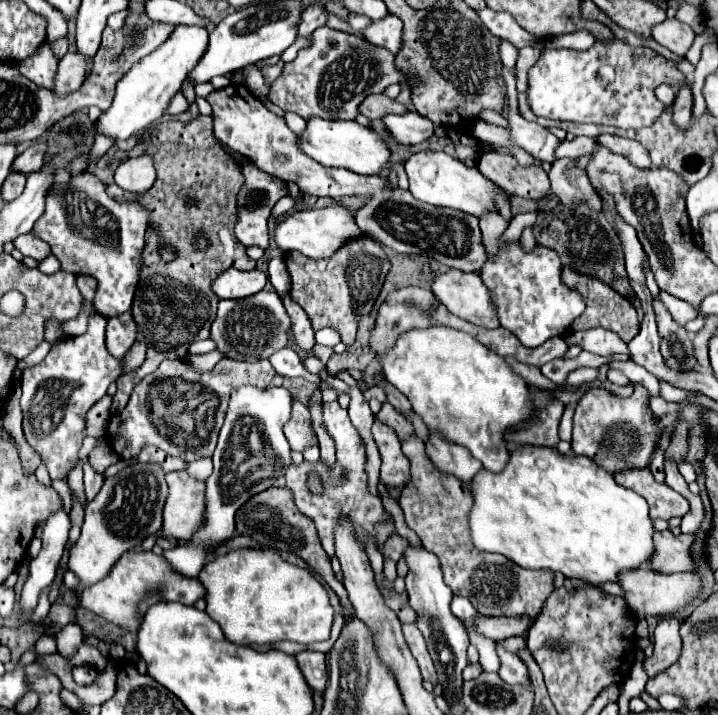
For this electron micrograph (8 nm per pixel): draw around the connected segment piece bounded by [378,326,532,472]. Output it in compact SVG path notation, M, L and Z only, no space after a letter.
M430 326L430 328L414 328L396 340L396 344L378 356L382 372L390 384L394 384L412 404L412 408L422 416L424 424L430 430L440 430L446 440L466 446L474 458L478 458L486 470L502 470L508 462L508 450L502 440L502 434L520 422L524 422L532 404L528 404L528 384L514 374L504 358L490 352L484 344L474 340L470 334L448 328L448 326Z

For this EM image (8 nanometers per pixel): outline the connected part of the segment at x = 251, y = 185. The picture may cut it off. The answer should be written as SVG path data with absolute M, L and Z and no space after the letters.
M242 164L242 172L246 176L246 182L244 182L244 188L240 190L240 196L238 196L238 208L240 208L240 220L234 228L236 232L236 238L244 244L244 246L258 246L262 250L268 248L268 226L266 226L266 220L270 216L270 210L274 208L274 204L282 198L282 196L288 196L288 188L286 188L286 182L278 180L276 176L270 176L262 170L258 170L254 164Z

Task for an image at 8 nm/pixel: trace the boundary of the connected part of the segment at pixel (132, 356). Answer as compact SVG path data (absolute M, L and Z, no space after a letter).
M140 340L140 342L136 342L132 348L130 348L130 352L128 352L128 370L134 370L134 368L138 368L142 362L144 362L144 356L146 356L146 340Z

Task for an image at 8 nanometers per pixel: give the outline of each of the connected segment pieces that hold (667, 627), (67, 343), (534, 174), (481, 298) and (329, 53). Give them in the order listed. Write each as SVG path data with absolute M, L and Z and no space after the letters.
M676 616L660 618L654 630L654 654L644 660L644 672L648 674L648 678L658 676L672 662L678 660L680 650L682 650L682 640L680 640L680 630L678 630L680 626L682 626L682 620Z
M92 314L86 334L60 340L40 364L24 370L20 398L24 436L48 466L52 480L66 476L68 462L76 458L82 446L86 410L98 402L106 394L108 386L124 374L122 358L114 358L104 344L104 324L104 316Z
M482 154L476 166L502 190L522 198L540 200L550 190L548 174L540 166L520 166L514 156Z
M448 268L432 278L434 296L456 316L484 328L498 328L498 316L488 300L488 288L476 272Z
M322 26L312 34L310 46L302 48L292 62L284 64L282 74L272 82L270 100L284 112L296 112L304 120L310 116L354 120L360 102L370 94L384 92L390 84L412 84L412 74L396 68L392 52L356 34Z

